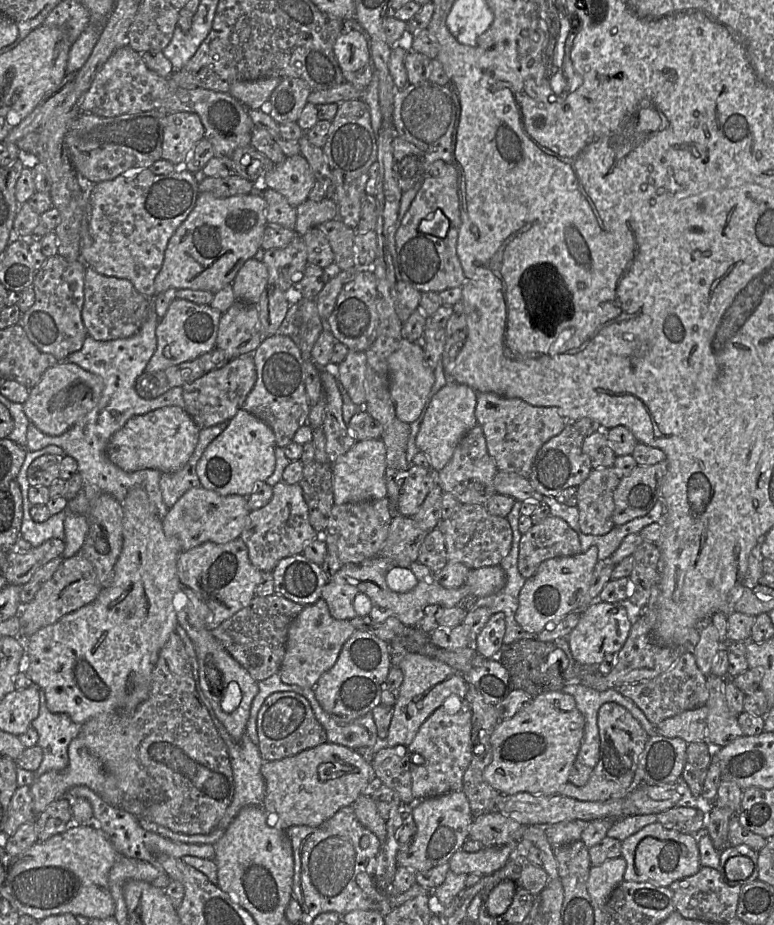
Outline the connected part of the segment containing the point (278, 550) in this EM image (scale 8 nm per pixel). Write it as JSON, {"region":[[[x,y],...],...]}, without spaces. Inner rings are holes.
{"region":[[[281,481],[273,486],[270,502],[249,513],[240,539],[248,547],[252,565],[261,572],[271,572],[280,560],[302,554],[305,545],[317,536],[318,533],[309,521],[309,510],[303,498],[302,488],[299,484]]]}

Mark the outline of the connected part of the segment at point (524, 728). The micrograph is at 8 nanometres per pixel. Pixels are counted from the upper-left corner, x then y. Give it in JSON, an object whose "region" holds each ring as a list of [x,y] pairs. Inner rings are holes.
{"region":[[[552,691],[533,698],[532,702],[512,718],[500,721],[490,736],[492,760],[484,770],[485,781],[502,795],[527,792],[533,795],[560,794],[568,782],[570,770],[580,750],[585,718],[576,707],[575,698],[562,691]]]}

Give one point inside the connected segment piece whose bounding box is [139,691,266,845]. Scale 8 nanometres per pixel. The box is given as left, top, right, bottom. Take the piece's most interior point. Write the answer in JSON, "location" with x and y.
{"location":[249,786]}

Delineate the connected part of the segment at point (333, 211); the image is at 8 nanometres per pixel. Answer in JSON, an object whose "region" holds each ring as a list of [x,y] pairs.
{"region":[[[325,197],[321,201],[307,199],[296,207],[295,231],[303,236],[310,228],[321,226],[328,220],[338,217],[337,205]]]}

